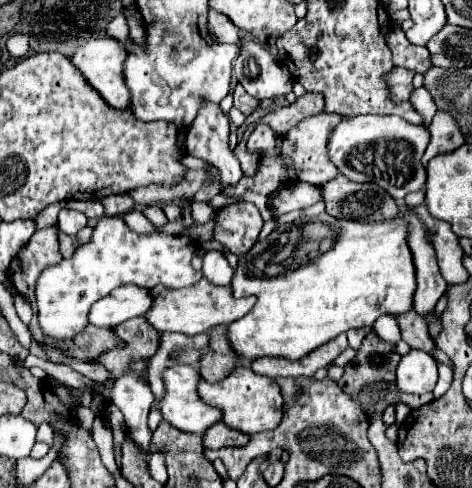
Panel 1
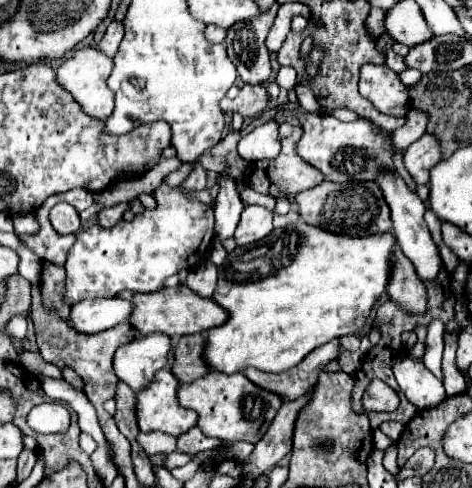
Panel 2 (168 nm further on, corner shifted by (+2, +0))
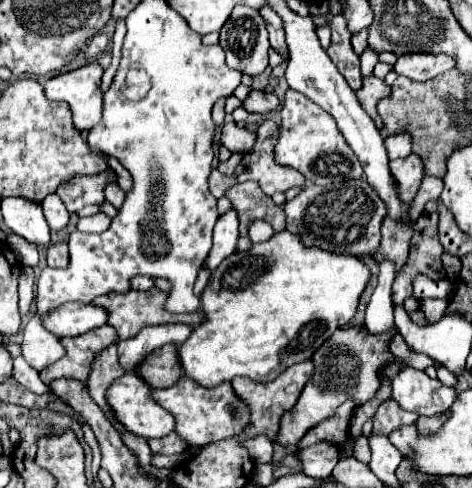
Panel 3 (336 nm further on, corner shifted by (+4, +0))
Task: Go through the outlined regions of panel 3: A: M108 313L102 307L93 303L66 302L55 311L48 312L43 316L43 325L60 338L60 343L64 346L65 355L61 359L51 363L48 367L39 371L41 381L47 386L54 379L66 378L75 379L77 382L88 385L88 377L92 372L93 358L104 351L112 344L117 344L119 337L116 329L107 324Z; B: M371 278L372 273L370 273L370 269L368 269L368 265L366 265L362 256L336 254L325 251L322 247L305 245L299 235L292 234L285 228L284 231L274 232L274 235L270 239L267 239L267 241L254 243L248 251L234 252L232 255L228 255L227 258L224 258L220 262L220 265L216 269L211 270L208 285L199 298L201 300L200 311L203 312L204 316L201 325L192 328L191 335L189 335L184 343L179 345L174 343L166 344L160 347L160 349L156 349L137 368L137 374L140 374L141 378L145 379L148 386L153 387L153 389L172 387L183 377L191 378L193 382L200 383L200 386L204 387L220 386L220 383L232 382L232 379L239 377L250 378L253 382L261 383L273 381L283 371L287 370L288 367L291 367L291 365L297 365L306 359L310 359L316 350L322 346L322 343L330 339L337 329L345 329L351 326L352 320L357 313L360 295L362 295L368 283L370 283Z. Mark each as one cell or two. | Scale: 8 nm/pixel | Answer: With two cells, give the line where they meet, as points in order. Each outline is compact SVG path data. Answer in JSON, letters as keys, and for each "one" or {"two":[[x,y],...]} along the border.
{"A":{"two":[[106,324],[104,323],[76,336],[62,336],[60,338]]},"B":{"two":[[178,345],[176,356],[179,359],[180,368],[185,376]]}}

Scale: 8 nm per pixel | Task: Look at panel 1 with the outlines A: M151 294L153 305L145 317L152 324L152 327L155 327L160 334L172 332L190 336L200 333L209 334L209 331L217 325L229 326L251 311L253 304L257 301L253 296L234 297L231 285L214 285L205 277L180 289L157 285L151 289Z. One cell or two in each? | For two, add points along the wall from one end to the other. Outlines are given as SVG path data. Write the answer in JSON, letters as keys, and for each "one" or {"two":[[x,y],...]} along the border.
{"A":"one"}

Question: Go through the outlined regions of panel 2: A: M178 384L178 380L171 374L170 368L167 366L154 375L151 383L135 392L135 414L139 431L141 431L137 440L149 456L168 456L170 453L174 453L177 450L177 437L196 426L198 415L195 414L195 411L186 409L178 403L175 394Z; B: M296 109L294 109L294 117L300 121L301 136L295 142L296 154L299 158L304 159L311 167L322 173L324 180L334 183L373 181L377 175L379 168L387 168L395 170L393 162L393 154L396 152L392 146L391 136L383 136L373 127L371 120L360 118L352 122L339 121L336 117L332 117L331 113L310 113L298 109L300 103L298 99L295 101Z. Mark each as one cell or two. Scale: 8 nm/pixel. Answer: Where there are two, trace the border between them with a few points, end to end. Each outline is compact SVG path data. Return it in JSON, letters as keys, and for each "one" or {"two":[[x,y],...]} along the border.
{"A":{"two":[[141,433],[155,430],[170,434],[176,438]]},"B":"one"}

